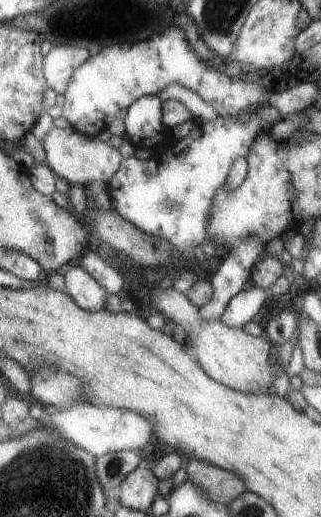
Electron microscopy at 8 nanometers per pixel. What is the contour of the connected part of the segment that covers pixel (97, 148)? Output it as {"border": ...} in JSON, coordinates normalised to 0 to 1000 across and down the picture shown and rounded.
{"border":[[[162,246],[131,263],[128,284],[137,294],[137,313],[187,346],[218,356],[252,356],[268,364],[293,348],[330,352],[368,329],[383,304],[355,284],[336,282],[302,265],[271,265],[231,250]]]}

